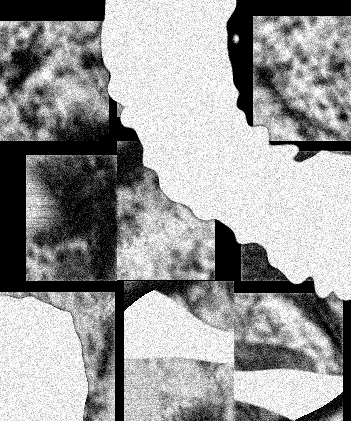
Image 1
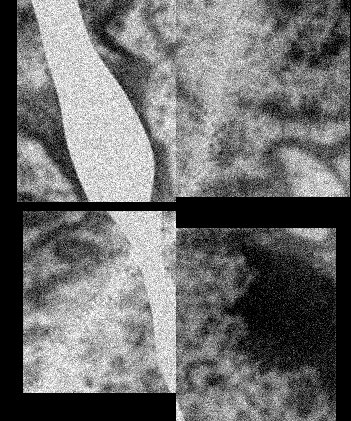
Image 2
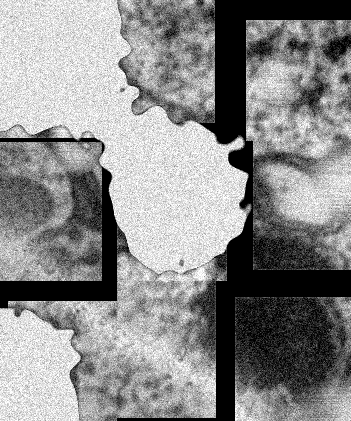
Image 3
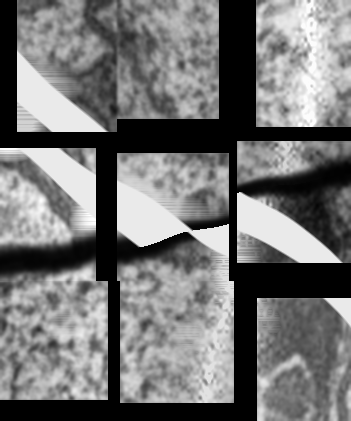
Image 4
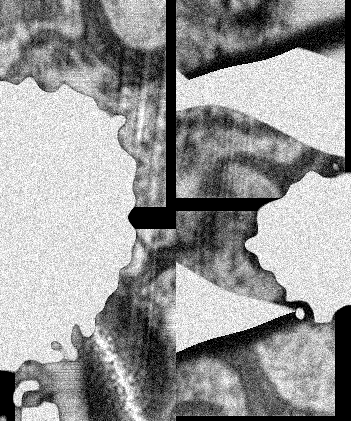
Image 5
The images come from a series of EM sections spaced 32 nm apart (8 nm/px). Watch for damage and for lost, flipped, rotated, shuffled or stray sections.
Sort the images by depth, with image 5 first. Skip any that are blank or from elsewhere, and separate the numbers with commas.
5, 3, 2, 1, 4

